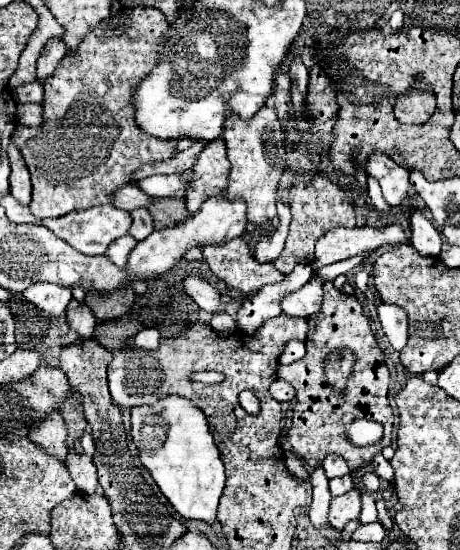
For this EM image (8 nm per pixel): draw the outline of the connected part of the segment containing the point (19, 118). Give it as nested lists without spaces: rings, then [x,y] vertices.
[[[18,104],[16,106],[16,122],[22,126],[40,126],[42,122],[42,106],[40,104]]]

